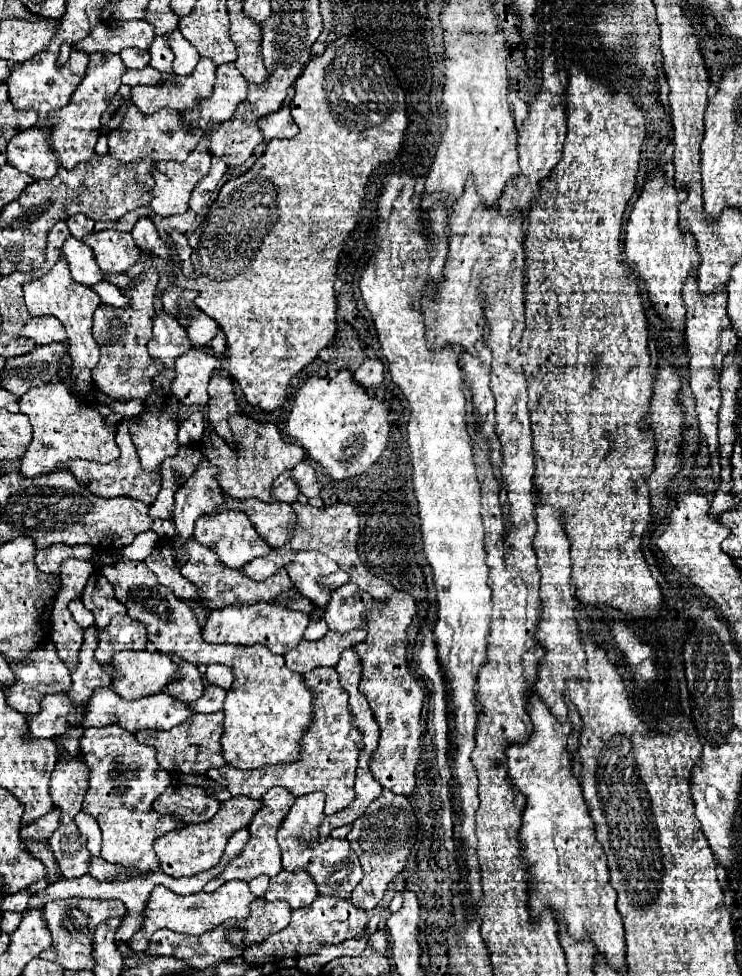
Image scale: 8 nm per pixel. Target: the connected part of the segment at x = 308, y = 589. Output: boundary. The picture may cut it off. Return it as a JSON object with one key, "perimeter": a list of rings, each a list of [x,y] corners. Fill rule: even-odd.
{"perimeter":[[[317,551],[295,553],[295,559],[289,565],[285,565],[285,571],[289,573],[293,585],[319,607],[325,607],[329,603],[329,595],[325,595],[325,591],[321,591],[321,587],[317,587],[317,579],[321,575],[329,575],[337,569],[339,567],[329,557],[325,557],[323,553],[317,553]]]}

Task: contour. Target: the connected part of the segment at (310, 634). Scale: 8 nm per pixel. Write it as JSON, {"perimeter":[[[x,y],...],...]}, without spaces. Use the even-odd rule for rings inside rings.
{"perimeter":[[[321,619],[321,621],[317,621],[317,623],[309,623],[309,627],[305,629],[305,639],[309,639],[309,641],[317,641],[321,635],[325,635],[325,631],[329,631],[327,629],[327,623]]]}

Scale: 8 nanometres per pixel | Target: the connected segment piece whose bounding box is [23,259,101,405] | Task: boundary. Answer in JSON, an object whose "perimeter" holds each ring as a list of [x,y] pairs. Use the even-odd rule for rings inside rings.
{"perimeter":[[[59,259],[59,263],[41,279],[37,281],[31,281],[23,287],[23,293],[25,293],[25,305],[27,305],[27,311],[33,315],[33,317],[43,317],[43,315],[53,315],[57,317],[65,329],[67,329],[67,337],[69,337],[69,355],[73,359],[73,371],[65,381],[65,385],[71,389],[71,393],[79,399],[81,405],[85,405],[85,395],[91,387],[91,367],[89,365],[97,365],[99,359],[101,359],[101,353],[99,353],[99,347],[91,335],[91,319],[93,319],[93,313],[95,309],[99,307],[99,295],[91,289],[91,287],[85,287],[77,281],[71,279],[69,275],[69,269],[65,267],[65,259]]]}

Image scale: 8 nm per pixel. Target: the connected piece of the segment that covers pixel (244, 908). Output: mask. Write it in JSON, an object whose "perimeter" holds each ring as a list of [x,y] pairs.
{"perimeter":[[[229,881],[229,883],[223,883],[213,893],[199,891],[197,895],[193,893],[193,895],[187,895],[187,897],[181,897],[181,895],[169,891],[167,887],[157,885],[151,891],[151,897],[149,897],[149,903],[147,903],[147,909],[145,909],[143,927],[141,927],[141,931],[137,931],[131,937],[129,947],[133,951],[145,951],[147,945],[149,945],[151,935],[159,929],[171,929],[175,933],[185,933],[185,935],[203,935],[205,931],[211,931],[213,927],[225,923],[227,919],[247,919],[249,917],[249,907],[251,907],[253,901],[255,901],[255,895],[251,893],[251,889],[245,881]]]}

